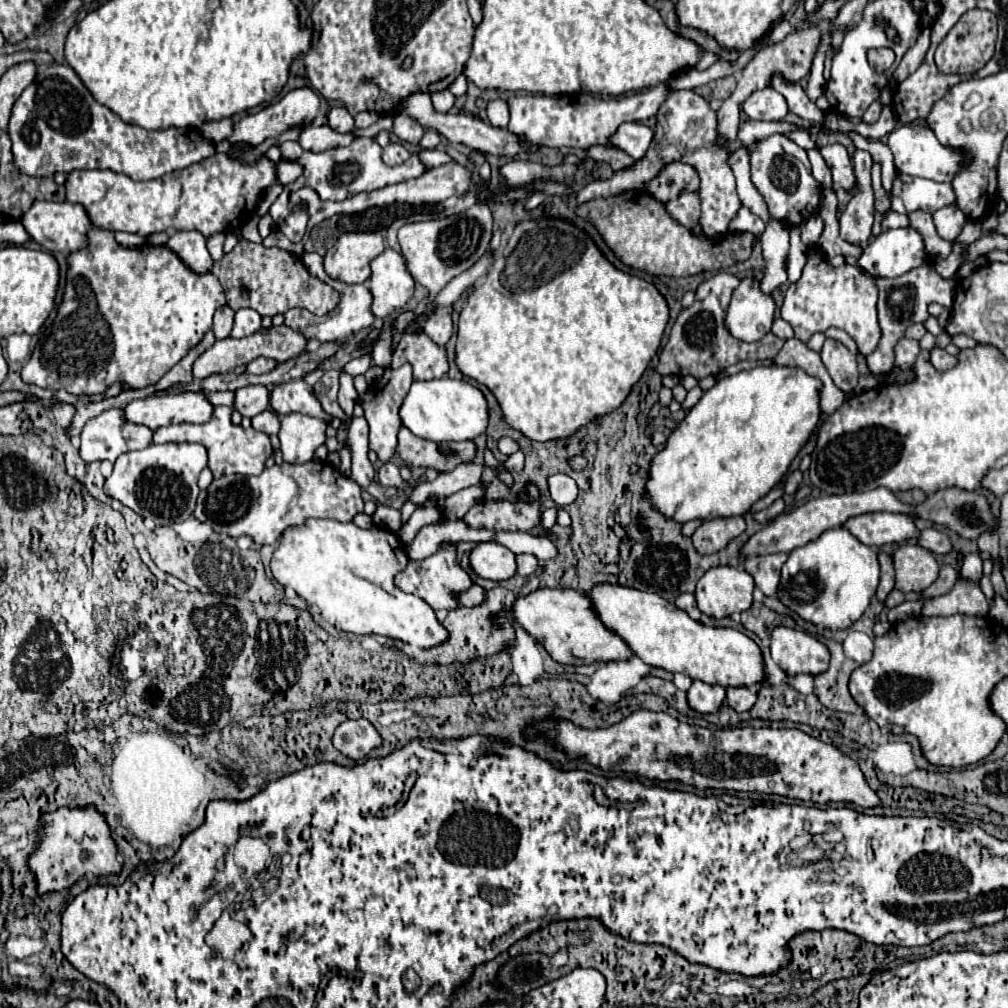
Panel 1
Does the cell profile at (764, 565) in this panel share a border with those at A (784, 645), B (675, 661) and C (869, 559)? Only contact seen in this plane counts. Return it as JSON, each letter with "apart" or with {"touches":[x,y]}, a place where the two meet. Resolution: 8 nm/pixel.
{"A":"apart","B":"apart","C":{"touches":[780,574]}}

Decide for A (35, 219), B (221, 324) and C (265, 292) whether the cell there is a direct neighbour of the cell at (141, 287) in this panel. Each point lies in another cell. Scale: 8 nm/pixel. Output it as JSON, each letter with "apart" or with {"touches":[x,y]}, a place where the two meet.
{"A":{"touches":[84,244]},"B":{"touches":[213,315]},"C":{"touches":[221,286]}}

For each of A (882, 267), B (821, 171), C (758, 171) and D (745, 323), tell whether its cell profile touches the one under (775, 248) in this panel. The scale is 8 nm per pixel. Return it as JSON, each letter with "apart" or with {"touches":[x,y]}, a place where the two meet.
{"A":"apart","B":"apart","C":{"touches":[783,223]},"D":{"touches":[763,289]}}

